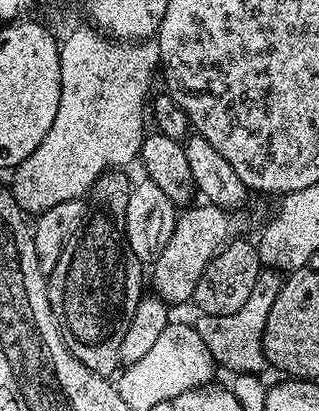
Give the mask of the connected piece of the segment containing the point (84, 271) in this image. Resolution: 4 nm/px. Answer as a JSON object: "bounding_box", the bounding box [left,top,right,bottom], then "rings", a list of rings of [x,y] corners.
{"bounding_box":[47,171,146,378],"rings":[[[107,171],[93,182],[86,194],[86,220],[83,222],[82,232],[62,251],[58,263],[47,274],[50,307],[60,324],[61,333],[64,334],[66,347],[74,355],[74,359],[78,359],[78,363],[90,367],[90,371],[94,371],[99,377],[107,378],[111,378],[121,368],[122,339],[126,339],[132,316],[136,314],[138,303],[145,292],[144,281],[146,285],[145,266],[138,255],[130,251],[124,234],[126,203],[132,190],[126,173]]]}

